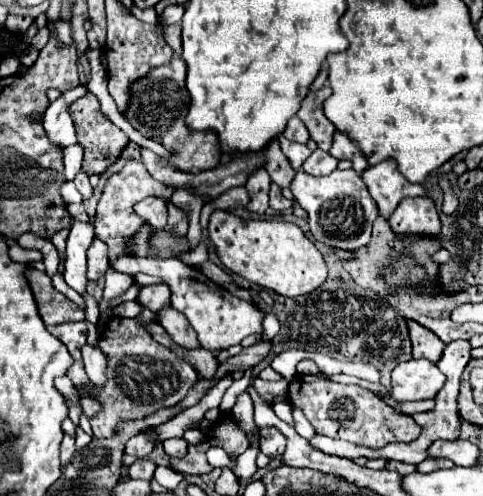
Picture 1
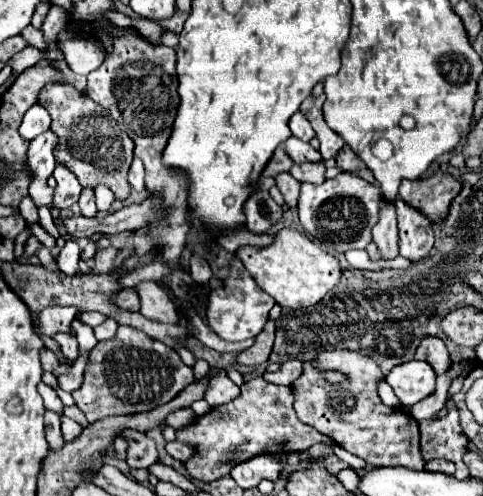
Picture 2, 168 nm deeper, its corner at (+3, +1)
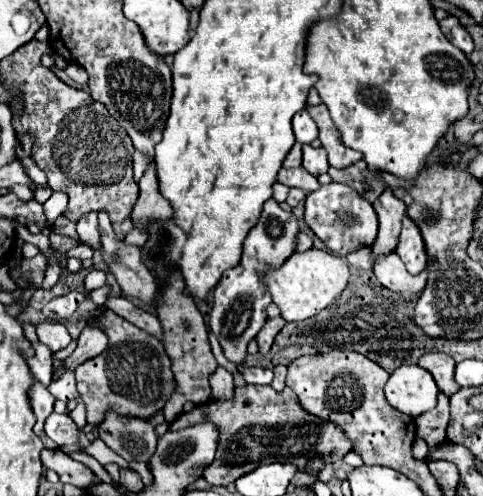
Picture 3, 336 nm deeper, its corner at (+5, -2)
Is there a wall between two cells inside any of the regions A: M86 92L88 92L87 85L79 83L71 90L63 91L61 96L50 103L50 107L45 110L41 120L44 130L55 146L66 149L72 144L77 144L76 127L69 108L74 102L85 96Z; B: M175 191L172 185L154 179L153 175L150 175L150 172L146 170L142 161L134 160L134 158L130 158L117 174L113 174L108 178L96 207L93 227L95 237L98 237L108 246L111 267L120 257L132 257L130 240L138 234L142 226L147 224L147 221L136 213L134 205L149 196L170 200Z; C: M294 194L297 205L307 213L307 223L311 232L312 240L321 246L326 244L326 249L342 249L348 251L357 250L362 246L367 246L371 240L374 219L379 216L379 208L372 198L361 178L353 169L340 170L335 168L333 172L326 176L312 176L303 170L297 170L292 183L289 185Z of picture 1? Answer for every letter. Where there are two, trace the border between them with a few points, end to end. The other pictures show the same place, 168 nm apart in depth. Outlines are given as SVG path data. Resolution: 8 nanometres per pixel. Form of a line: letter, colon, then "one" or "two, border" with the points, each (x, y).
A: one
B: one
C: one

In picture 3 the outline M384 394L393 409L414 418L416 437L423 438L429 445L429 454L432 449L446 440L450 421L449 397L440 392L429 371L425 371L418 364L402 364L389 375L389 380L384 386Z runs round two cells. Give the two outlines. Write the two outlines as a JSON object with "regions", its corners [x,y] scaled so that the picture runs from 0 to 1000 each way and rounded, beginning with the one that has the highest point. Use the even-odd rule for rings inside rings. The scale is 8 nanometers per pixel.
{"regions":[[[[832,734],[805,756],[795,778],[814,825],[853,843],[901,823],[909,792],[896,758],[865,734]]],[[[911,790],[905,817],[886,831],[857,843],[861,881],[876,883],[888,897],[888,915],[903,899],[923,887],[923,871],[932,849],[930,800]]]]}

